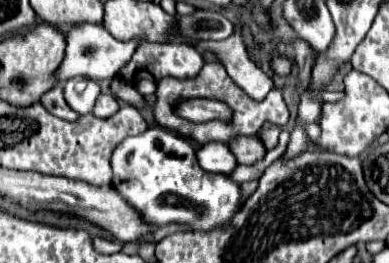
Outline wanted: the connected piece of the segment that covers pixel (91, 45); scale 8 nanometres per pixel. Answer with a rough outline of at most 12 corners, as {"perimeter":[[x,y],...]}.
{"perimeter":[[103,26],[69,28],[61,82],[115,78],[141,42]]}

